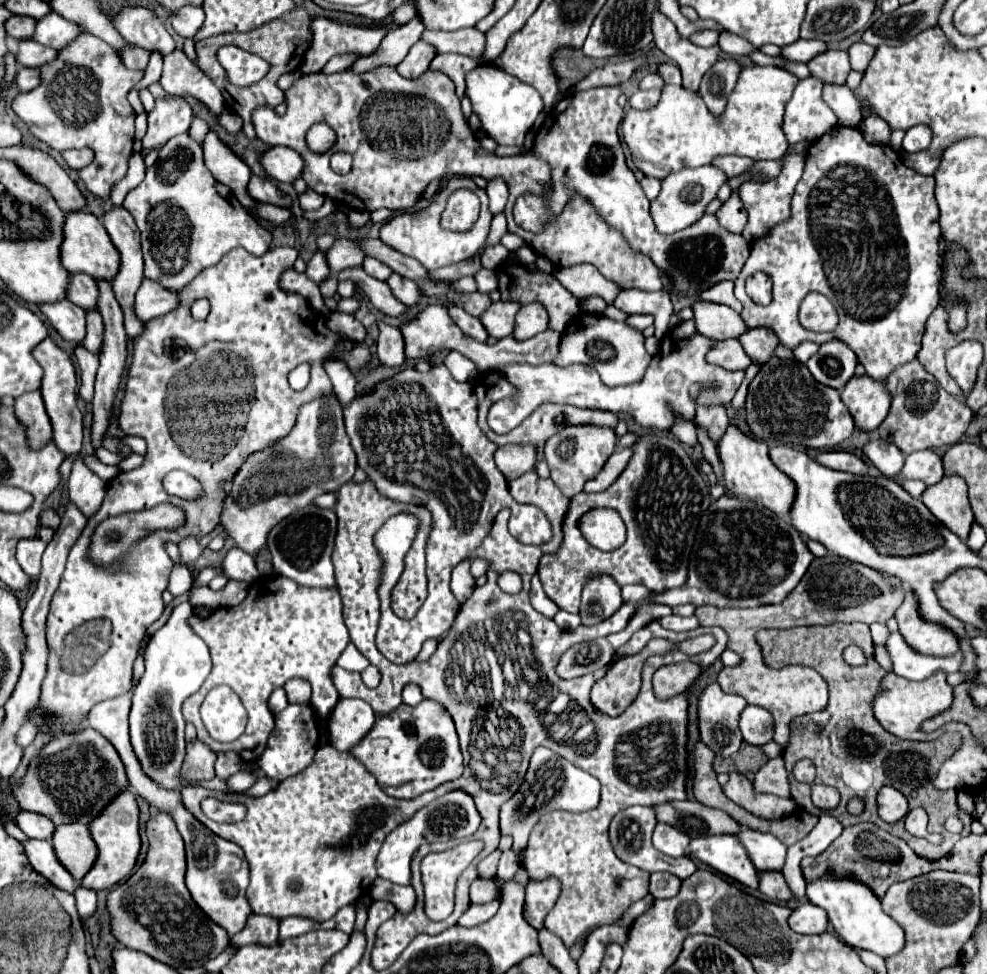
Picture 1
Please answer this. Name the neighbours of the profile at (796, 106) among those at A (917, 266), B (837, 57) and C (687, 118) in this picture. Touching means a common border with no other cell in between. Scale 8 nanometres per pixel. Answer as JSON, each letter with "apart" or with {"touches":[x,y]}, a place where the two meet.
{"A":{"touches":[822,134]},"B":{"touches":[818,79]},"C":{"touches":[784,114]}}

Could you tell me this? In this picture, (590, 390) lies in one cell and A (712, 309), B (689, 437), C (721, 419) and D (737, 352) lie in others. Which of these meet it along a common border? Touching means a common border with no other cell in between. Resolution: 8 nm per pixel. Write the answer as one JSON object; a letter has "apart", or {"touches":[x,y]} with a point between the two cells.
{"A":{"touches":[701,333]},"B":{"touches":[681,421]},"C":{"touches":[707,406]},"D":{"touches":[720,364]}}

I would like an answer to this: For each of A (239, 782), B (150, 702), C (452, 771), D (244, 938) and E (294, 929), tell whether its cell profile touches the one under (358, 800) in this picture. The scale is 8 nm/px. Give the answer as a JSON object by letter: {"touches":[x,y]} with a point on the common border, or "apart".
{"A":{"touches":[238,792]},"B":{"touches":[189,785]},"C":{"touches":[378,782]},"D":{"touches":[267,914]},"E":{"touches":[299,915]}}

